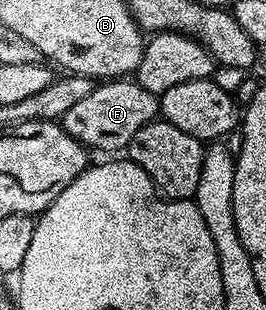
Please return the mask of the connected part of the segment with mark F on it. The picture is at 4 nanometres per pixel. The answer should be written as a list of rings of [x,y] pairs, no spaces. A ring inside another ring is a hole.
[[[103,81],[95,85],[87,97],[65,112],[61,125],[67,130],[69,137],[73,137],[92,152],[122,152],[129,145],[133,133],[152,122],[160,111],[160,100],[139,86],[138,82]]]

